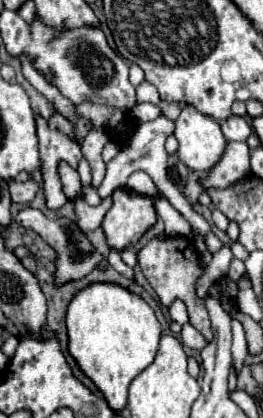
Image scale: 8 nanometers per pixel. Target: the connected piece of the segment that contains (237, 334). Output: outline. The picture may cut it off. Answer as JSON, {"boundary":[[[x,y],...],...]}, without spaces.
{"boundary":[[[238,319],[232,321],[232,333],[234,333],[234,341],[232,341],[232,357],[234,357],[234,367],[236,371],[240,371],[244,359],[246,359],[246,335],[244,335],[244,327]]]}

